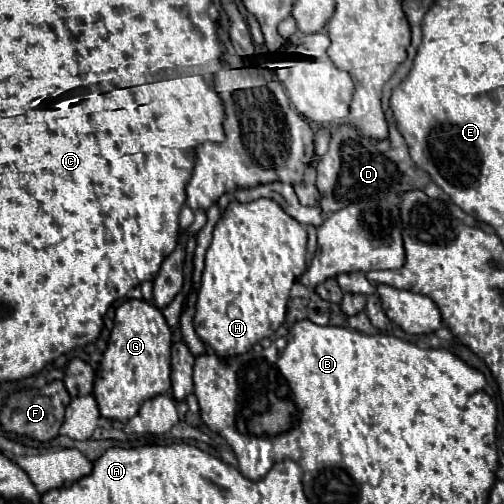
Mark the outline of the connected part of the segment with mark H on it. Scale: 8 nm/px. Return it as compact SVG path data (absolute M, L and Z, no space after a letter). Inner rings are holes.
M260 197L250 203L230 201L214 227L212 243L204 257L204 273L196 303L194 327L198 337L208 343L218 357L234 357L246 353L256 341L270 337L284 321L286 303L294 281L306 271L306 245L308 235L304 225L286 215L278 203Z

